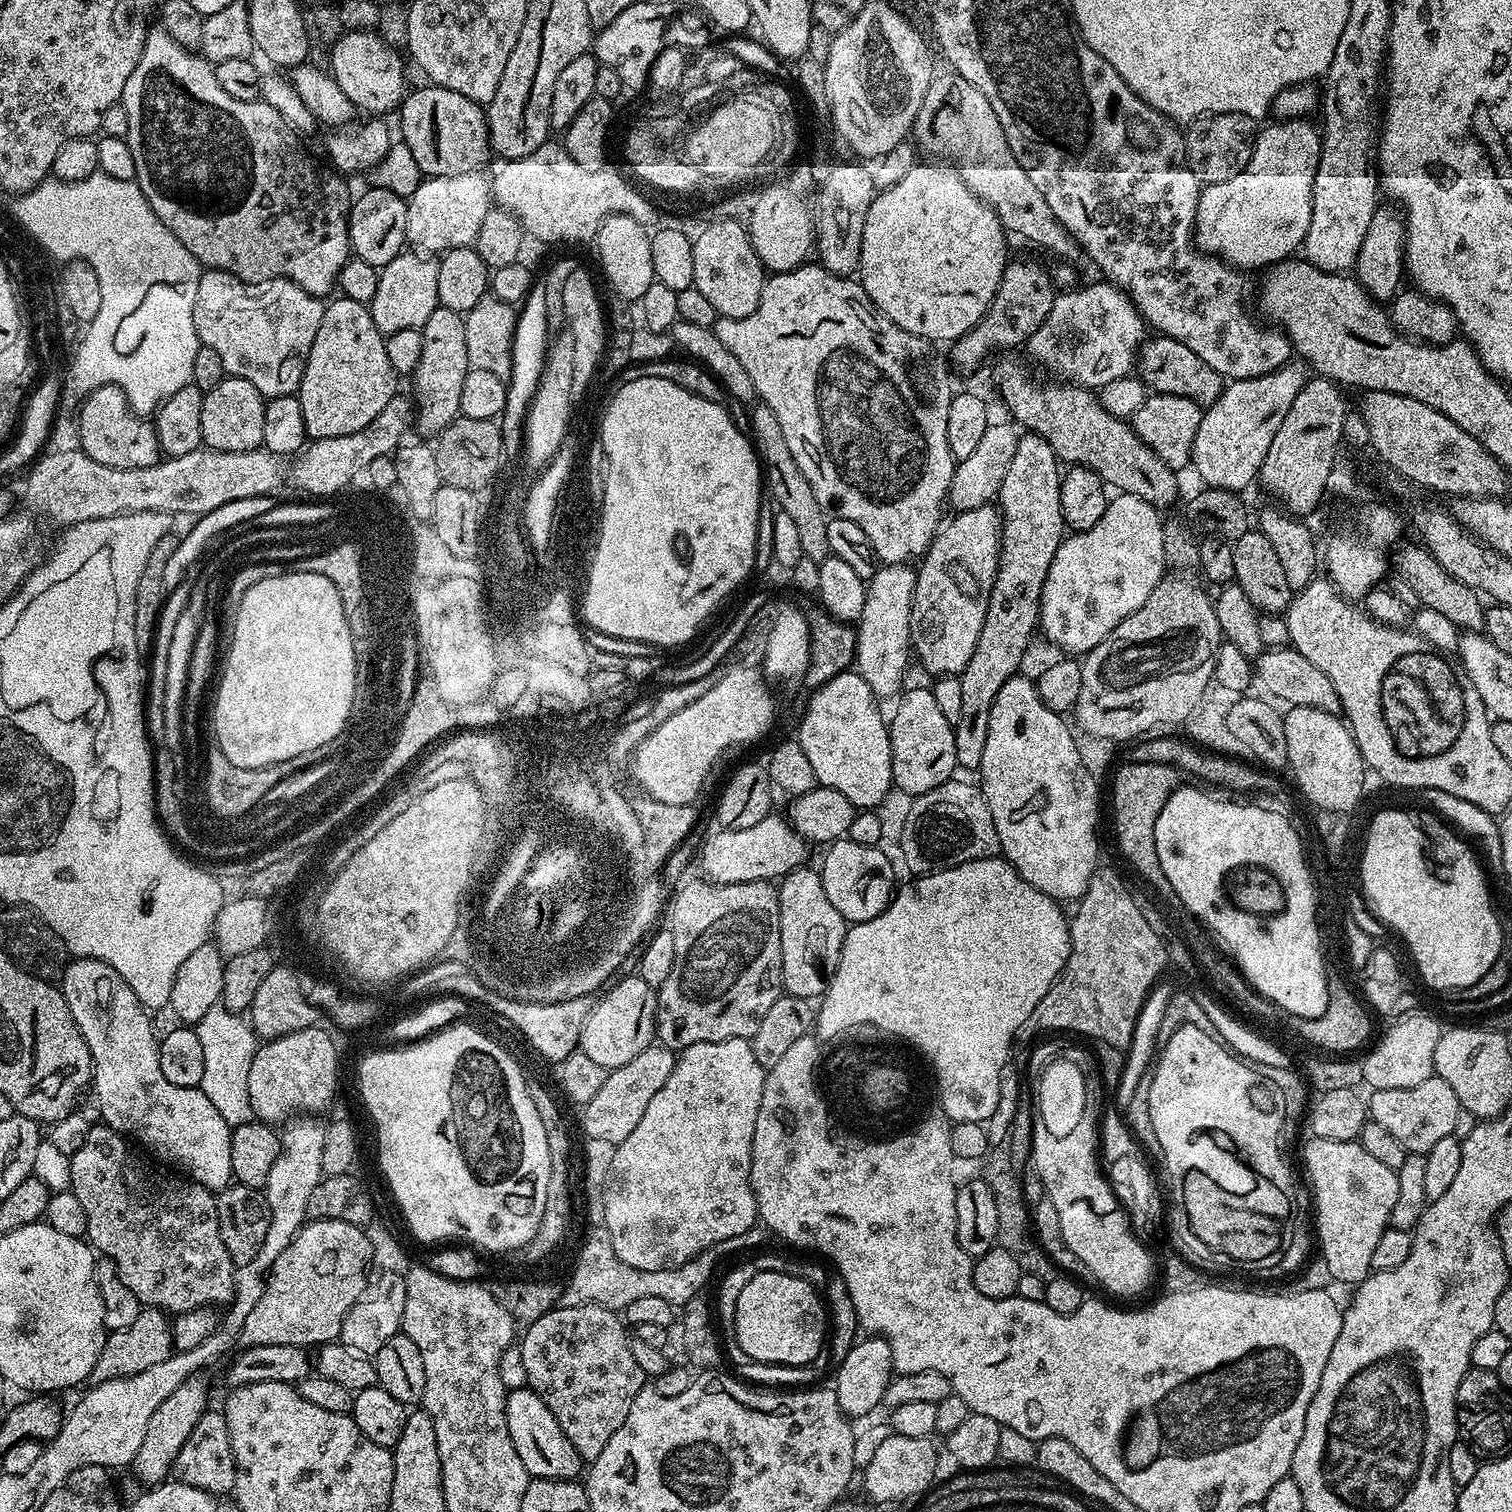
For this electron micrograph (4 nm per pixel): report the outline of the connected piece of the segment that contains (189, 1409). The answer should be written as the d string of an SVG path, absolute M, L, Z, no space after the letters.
M197 1374L186 1378L158 1410L150 1418L150 1426L146 1426L146 1438L142 1438L142 1446L138 1446L138 1454L132 1459L130 1472L133 1472L144 1486L163 1484L169 1479L172 1470L172 1460L178 1456L178 1450L182 1448L182 1442L190 1436L190 1430L209 1411L208 1384L203 1380L204 1376Z

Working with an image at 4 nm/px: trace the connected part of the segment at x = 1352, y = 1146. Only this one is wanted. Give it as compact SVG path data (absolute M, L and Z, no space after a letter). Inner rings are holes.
M1312 1136L1304 1148L1304 1164L1316 1199L1315 1239L1320 1239L1319 1255L1330 1266L1337 1285L1360 1284L1373 1271L1372 1255L1378 1238L1389 1228L1390 1210L1398 1199L1398 1178L1390 1166L1382 1166L1356 1140L1330 1142Z

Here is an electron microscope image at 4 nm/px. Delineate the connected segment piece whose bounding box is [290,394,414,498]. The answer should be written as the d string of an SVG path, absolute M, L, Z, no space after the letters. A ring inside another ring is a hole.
M397 394L390 402L386 402L386 410L370 422L362 430L354 434L346 434L342 438L322 438L311 441L304 451L299 453L290 464L290 480L312 498L328 498L340 492L356 475L363 473L376 458L391 457L405 439L404 431L410 428L414 420L414 404L404 394Z

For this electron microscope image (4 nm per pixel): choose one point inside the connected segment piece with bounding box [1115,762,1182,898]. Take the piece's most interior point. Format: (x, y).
(1144, 787)

